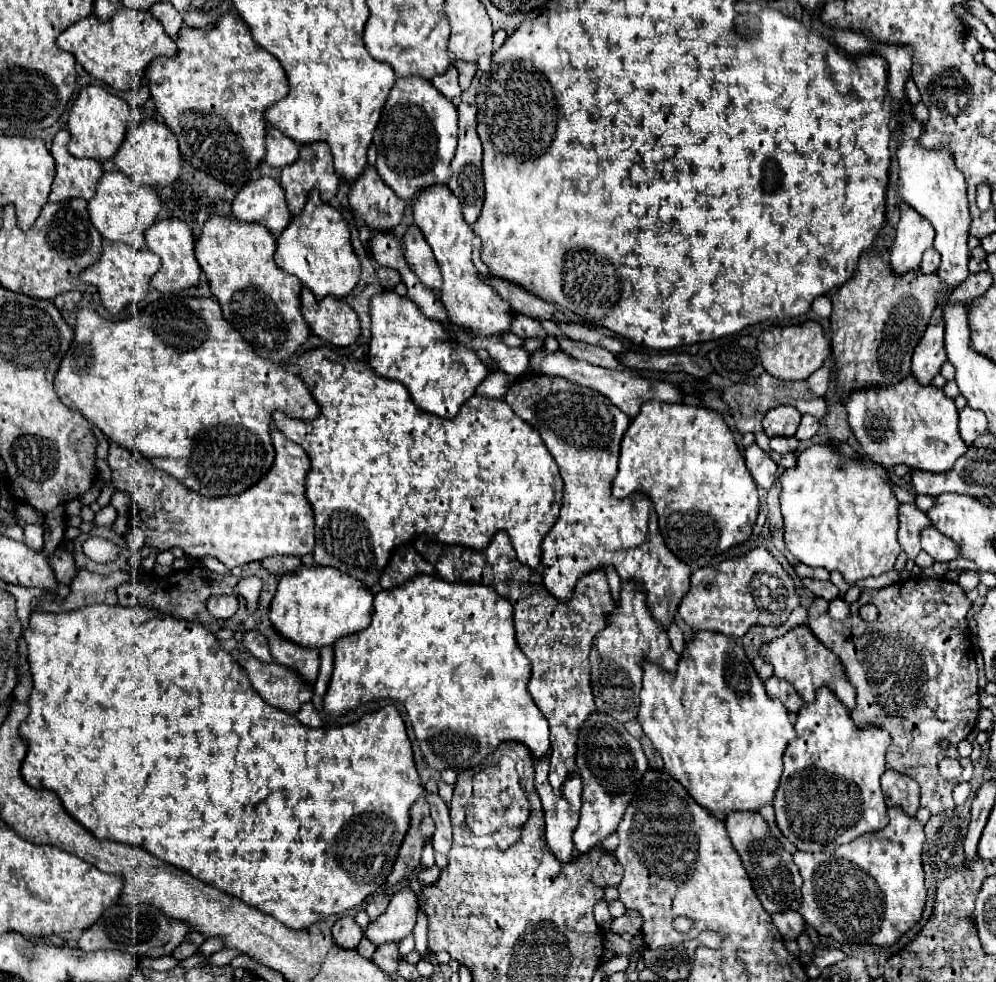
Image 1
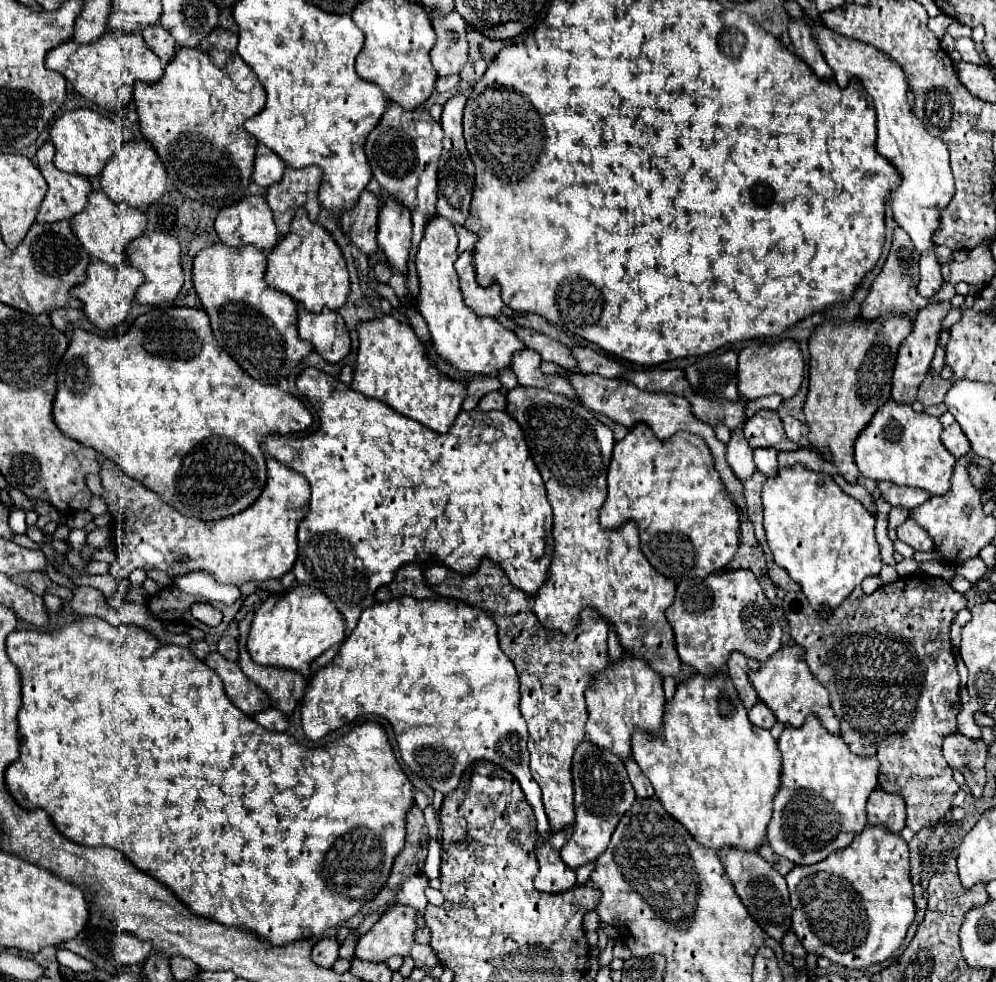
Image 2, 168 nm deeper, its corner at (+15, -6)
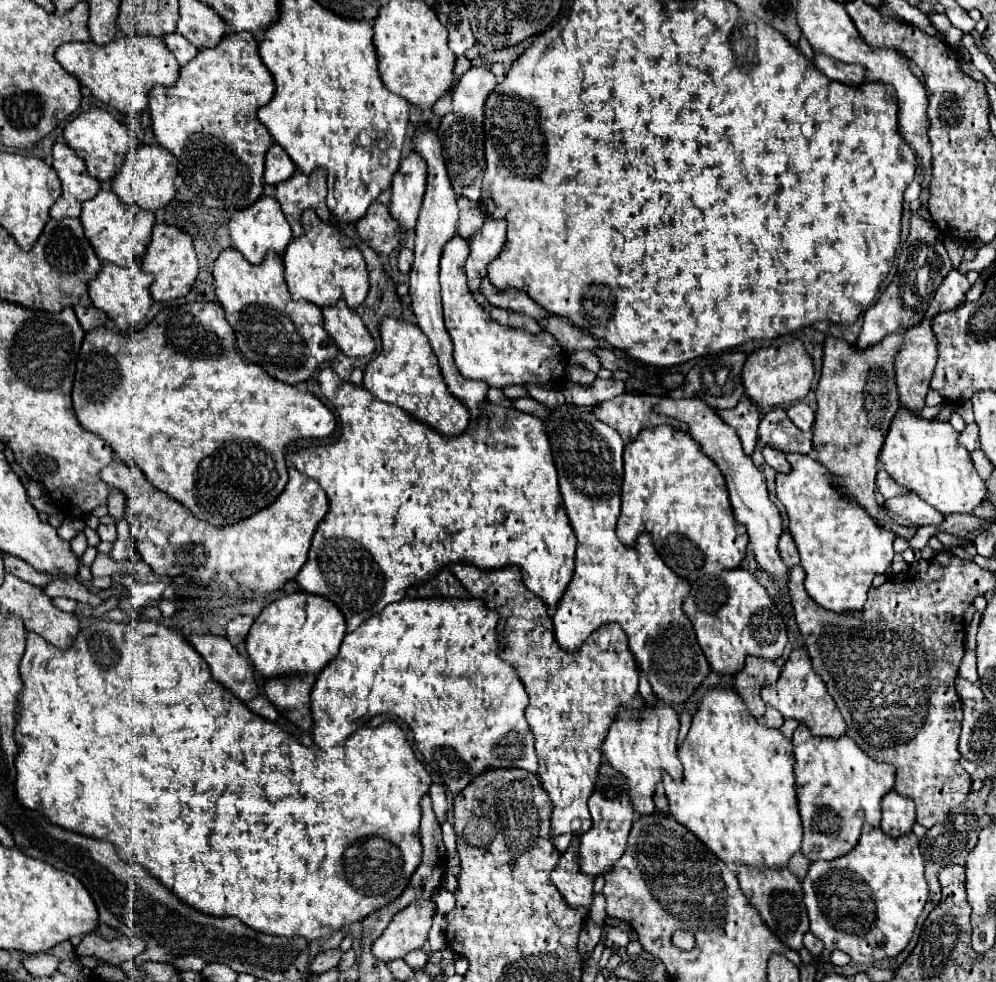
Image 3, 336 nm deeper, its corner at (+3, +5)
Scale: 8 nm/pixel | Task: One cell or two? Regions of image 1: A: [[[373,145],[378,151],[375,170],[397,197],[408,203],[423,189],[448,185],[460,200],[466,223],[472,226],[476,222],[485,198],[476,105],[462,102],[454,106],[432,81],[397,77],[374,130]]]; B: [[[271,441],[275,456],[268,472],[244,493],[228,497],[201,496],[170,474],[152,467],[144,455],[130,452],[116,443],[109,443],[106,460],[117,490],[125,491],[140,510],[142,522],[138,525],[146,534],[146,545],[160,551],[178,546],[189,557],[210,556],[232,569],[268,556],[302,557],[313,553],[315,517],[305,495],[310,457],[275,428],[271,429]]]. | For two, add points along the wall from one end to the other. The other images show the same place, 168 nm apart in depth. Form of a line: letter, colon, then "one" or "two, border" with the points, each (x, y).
A: two, border (457, 106), (458, 135), (450, 163), (451, 174), (446, 182), (447, 184)
B: one

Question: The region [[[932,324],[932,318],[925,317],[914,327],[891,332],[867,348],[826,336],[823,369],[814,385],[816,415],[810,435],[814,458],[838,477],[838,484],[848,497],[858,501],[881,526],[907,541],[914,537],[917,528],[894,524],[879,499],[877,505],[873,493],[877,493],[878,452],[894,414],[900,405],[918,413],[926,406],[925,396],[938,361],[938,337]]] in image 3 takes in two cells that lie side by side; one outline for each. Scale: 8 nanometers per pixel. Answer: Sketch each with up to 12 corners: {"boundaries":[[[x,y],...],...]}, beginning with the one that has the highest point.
{"boundaries":[[[932,318],[905,330],[895,362],[900,404],[918,413],[938,361]],[[905,330],[867,348],[826,336],[814,458],[881,526],[910,541],[877,493],[901,405]]]}

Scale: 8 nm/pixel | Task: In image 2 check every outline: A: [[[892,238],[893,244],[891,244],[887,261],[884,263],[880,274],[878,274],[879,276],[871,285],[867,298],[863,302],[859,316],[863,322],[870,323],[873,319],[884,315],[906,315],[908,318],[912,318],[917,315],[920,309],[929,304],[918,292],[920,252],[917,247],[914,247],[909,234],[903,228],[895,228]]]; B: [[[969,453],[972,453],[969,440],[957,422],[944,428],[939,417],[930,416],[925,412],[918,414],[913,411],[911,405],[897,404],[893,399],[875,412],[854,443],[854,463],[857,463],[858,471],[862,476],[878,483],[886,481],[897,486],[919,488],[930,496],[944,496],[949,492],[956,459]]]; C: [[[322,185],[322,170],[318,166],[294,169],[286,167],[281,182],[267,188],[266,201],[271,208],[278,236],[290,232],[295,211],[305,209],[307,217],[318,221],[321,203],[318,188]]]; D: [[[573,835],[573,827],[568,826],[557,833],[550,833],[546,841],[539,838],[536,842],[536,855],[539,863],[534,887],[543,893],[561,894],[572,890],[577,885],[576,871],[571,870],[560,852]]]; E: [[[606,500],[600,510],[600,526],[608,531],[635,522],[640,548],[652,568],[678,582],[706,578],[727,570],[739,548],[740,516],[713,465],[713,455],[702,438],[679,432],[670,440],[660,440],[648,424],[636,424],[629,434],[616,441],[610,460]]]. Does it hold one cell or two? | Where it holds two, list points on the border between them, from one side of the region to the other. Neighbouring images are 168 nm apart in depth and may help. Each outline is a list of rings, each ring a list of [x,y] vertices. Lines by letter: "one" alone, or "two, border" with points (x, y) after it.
A: one
B: two, border (944, 428), (939, 436), (940, 442), (956, 458)
C: one
D: one
E: one

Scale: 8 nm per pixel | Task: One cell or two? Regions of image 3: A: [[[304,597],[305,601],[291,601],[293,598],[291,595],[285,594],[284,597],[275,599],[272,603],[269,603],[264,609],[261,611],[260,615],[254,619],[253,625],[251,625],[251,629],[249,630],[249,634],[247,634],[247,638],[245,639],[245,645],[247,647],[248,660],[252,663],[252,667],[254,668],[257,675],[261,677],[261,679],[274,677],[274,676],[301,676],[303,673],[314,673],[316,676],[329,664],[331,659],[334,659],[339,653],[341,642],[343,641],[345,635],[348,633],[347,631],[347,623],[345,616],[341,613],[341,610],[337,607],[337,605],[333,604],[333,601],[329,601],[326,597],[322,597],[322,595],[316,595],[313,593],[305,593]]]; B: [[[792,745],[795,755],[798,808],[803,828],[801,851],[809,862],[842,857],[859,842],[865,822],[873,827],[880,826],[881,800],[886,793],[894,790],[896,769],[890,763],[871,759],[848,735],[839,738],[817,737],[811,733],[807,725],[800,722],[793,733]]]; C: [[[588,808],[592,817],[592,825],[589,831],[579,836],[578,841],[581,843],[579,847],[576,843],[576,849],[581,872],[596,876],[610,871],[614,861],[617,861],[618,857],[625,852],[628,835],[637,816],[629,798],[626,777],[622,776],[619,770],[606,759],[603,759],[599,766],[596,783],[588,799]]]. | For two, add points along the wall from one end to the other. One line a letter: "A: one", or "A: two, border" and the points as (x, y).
A: one
B: one
C: one

